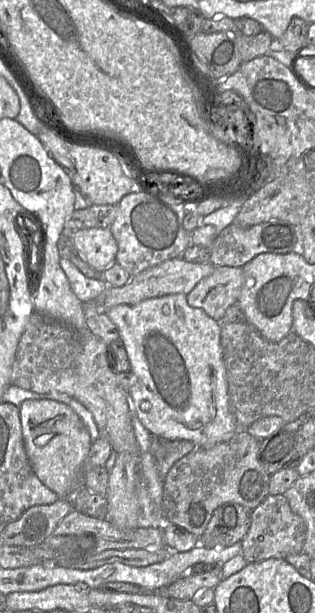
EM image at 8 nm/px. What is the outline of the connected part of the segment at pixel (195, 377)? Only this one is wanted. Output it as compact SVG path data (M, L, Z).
M183 293L145 299L135 305L119 304L106 312L116 325L133 375L129 389L131 416L135 414L152 436L185 440L210 448L233 437L238 428L229 406L226 367L221 346L221 322L187 303Z

